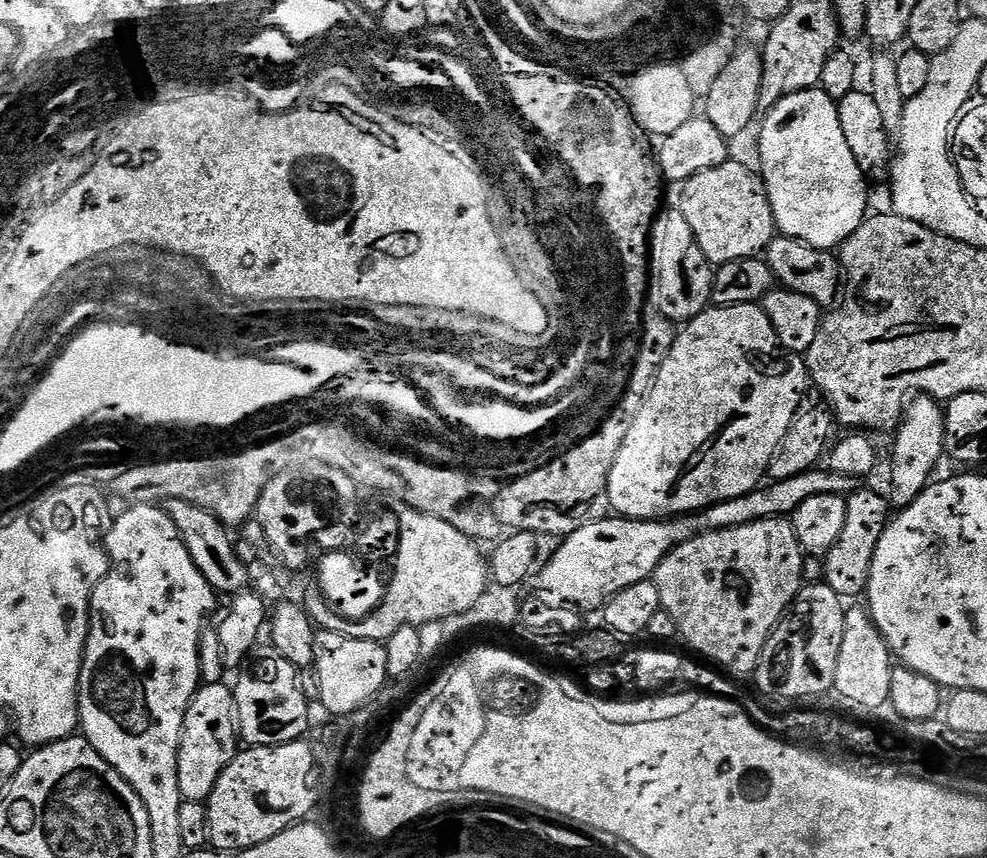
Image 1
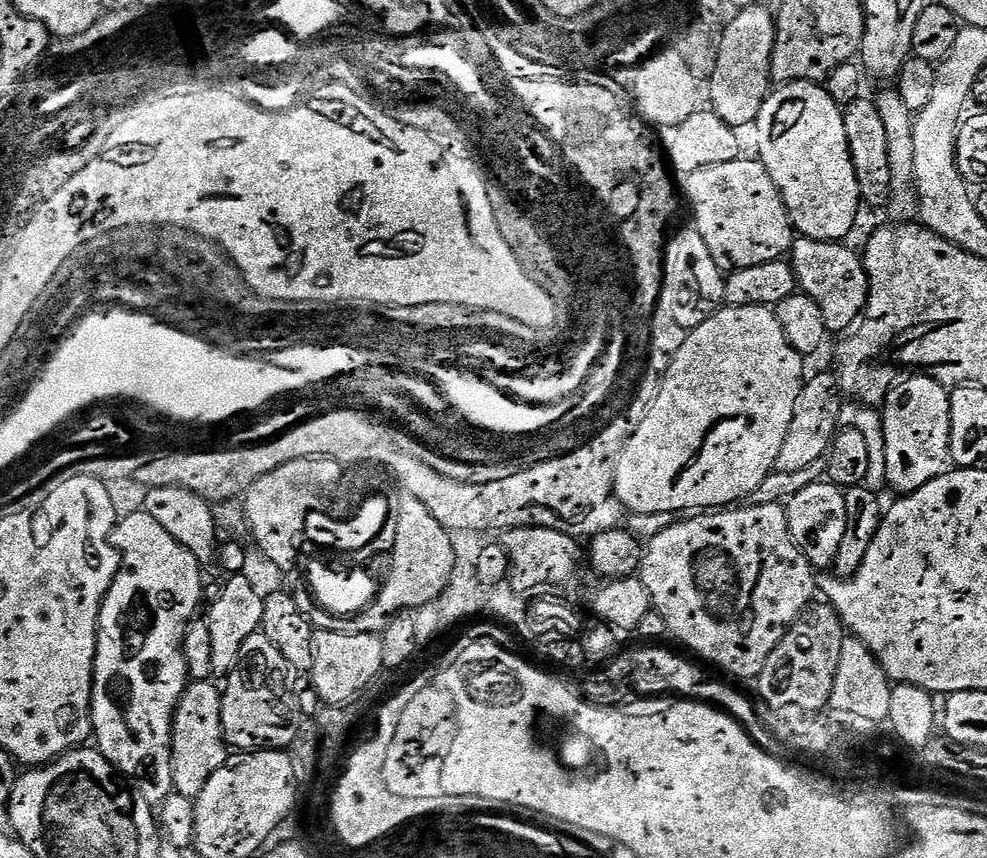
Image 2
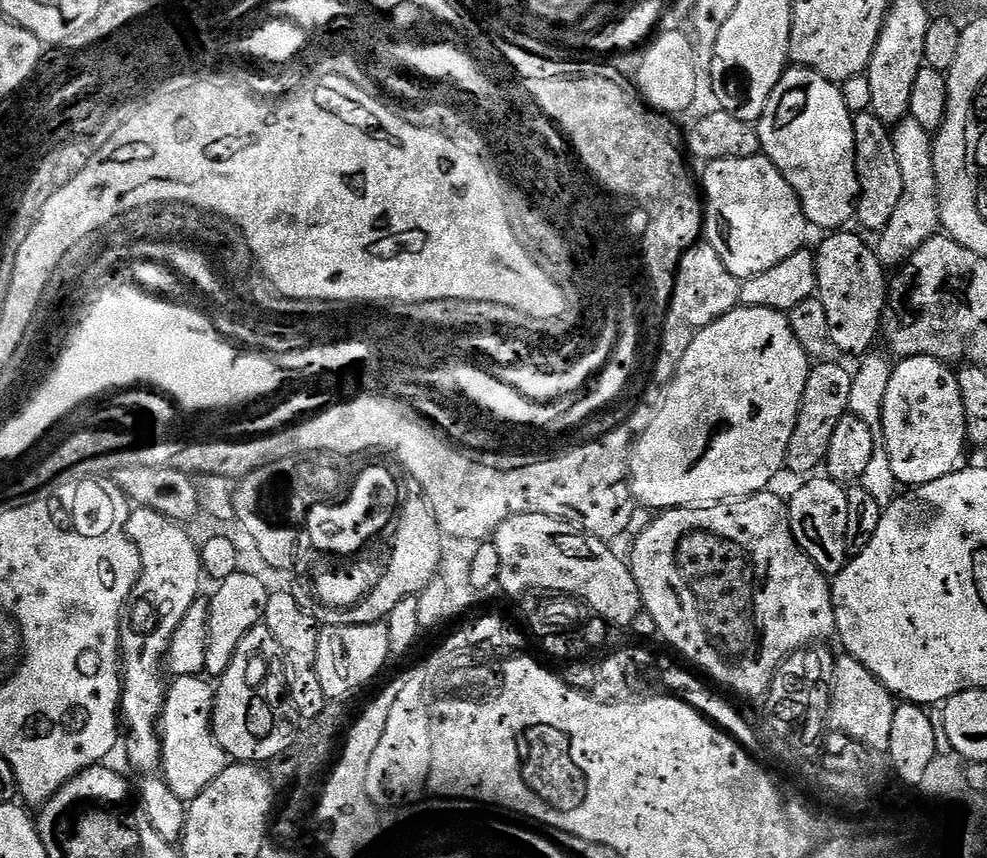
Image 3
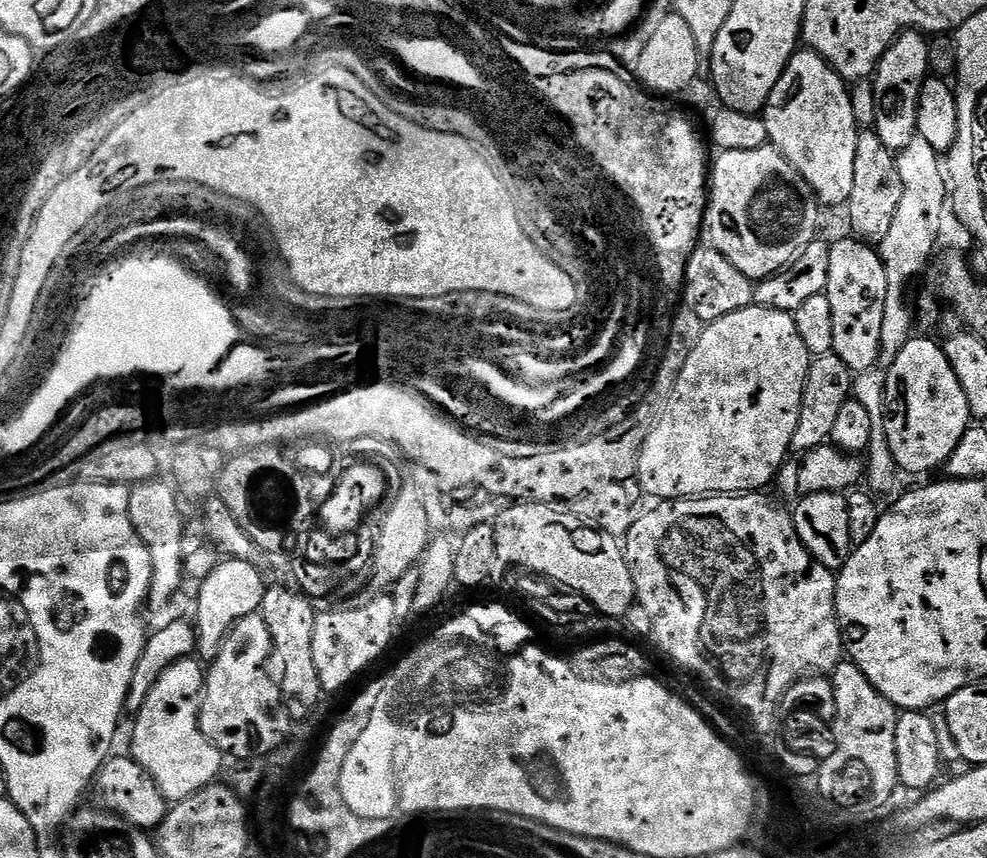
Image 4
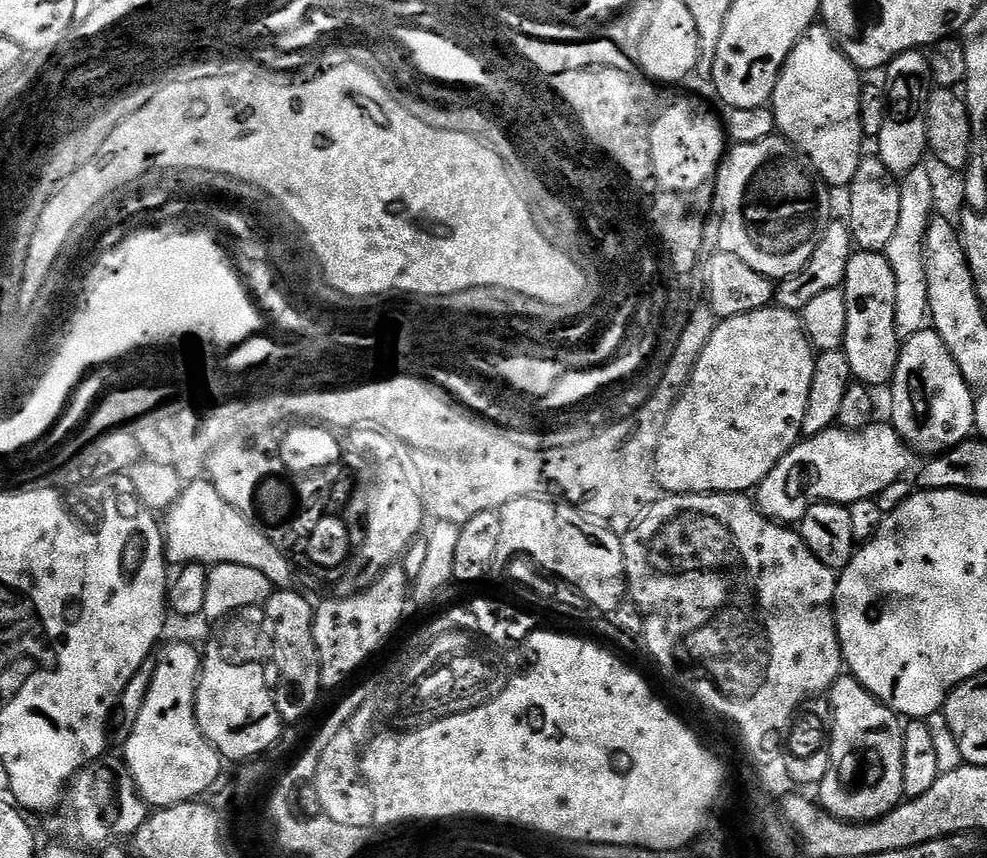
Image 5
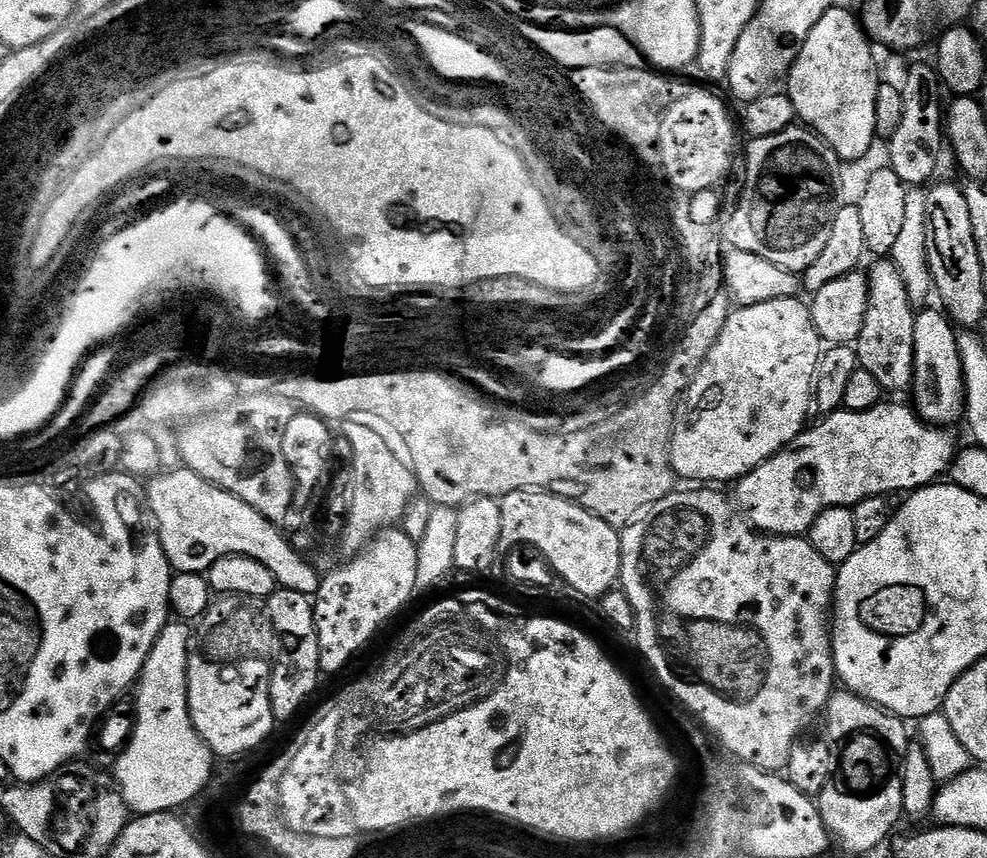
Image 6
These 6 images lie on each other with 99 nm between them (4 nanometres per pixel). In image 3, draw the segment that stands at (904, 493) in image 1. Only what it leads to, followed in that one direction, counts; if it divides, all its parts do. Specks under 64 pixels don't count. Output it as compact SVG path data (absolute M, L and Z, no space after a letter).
M906 356L893 367L882 406L884 441L899 485L913 488L955 471L964 456L968 431L958 378L945 361L932 356Z

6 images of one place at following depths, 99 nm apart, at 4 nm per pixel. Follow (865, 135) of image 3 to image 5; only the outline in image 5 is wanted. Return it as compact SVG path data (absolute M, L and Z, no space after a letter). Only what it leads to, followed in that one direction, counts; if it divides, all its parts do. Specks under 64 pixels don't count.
M865 155L850 185L848 216L846 223L852 232L855 247L861 252L883 252L898 226L898 213L902 210L900 201L900 180L880 161L879 155Z

